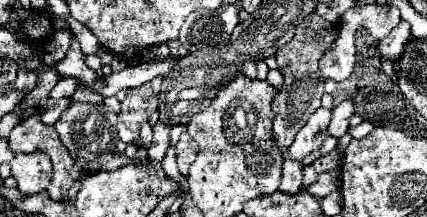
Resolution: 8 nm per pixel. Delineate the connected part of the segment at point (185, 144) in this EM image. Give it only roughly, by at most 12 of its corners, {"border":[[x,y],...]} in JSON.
{"border":[[183,132],[177,142],[177,164],[183,176],[199,150],[195,140]]}

